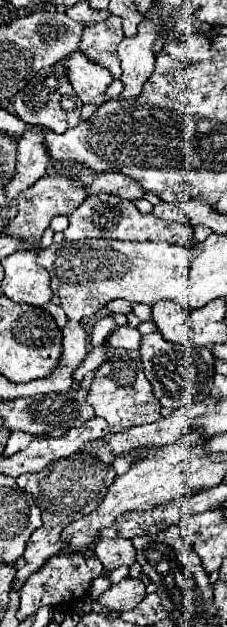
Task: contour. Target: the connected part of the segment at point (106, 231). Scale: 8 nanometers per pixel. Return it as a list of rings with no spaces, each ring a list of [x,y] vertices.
[[[96,195],[96,197],[86,197],[84,203],[70,215],[70,225],[64,231],[66,239],[92,239],[92,237],[116,237],[116,239],[130,239],[130,241],[146,241],[146,239],[156,239],[156,241],[168,241],[168,243],[178,243],[184,247],[194,247],[194,229],[190,225],[180,225],[180,223],[168,223],[152,213],[140,213],[136,205],[130,199],[122,199],[116,195]]]

